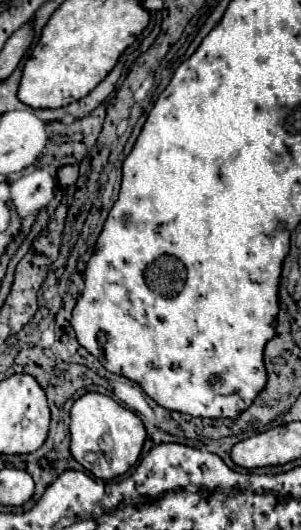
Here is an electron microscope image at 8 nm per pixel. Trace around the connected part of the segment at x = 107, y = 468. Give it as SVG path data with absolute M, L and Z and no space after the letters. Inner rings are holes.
M87 392L79 400L75 400L71 408L71 454L73 458L85 466L91 474L101 480L111 480L115 476L125 474L139 458L145 440L145 426L141 418L117 404L111 396L99 392ZM101 436L103 436L103 452L101 452Z

